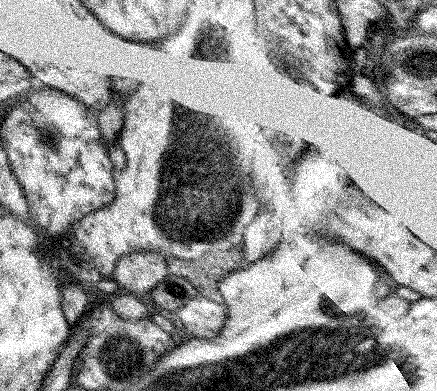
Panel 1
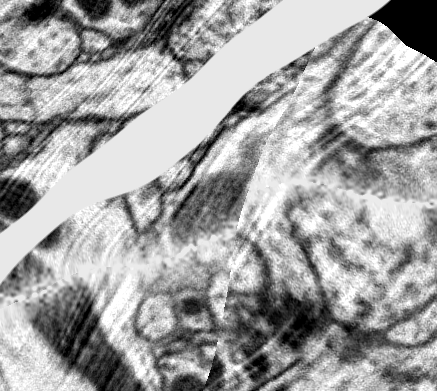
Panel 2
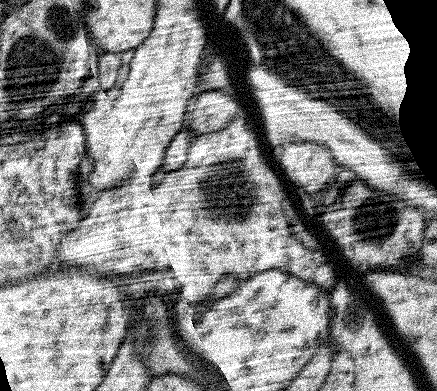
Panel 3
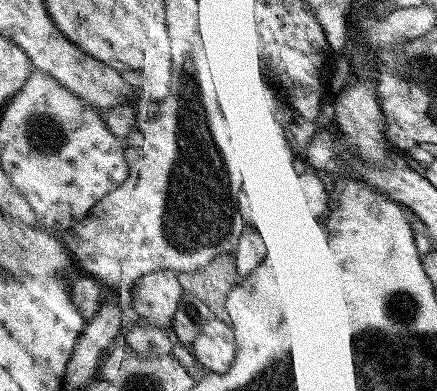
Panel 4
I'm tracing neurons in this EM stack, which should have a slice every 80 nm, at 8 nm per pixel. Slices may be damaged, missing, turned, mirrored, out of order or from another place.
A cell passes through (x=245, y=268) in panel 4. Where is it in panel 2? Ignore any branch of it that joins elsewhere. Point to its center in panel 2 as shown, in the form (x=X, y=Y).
(x=145, y=199)

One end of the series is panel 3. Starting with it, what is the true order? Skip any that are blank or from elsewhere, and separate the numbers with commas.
3, 2, 1, 4

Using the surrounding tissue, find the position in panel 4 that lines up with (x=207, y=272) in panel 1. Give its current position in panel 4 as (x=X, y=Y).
(x=213, y=283)

